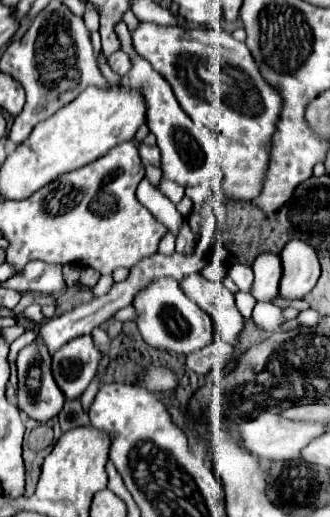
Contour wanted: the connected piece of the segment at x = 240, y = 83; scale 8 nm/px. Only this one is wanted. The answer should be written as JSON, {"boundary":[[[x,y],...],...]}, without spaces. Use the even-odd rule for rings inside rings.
{"boundary":[[[141,22],[137,26],[137,30],[133,32],[133,46],[135,52],[149,60],[151,66],[171,84],[175,98],[179,100],[187,116],[193,122],[201,122],[219,140],[219,166],[223,170],[223,186],[227,198],[235,202],[255,200],[263,188],[265,172],[269,168],[271,138],[281,116],[281,94],[259,74],[259,66],[253,60],[249,48],[221,28],[171,28],[149,22]]]}

